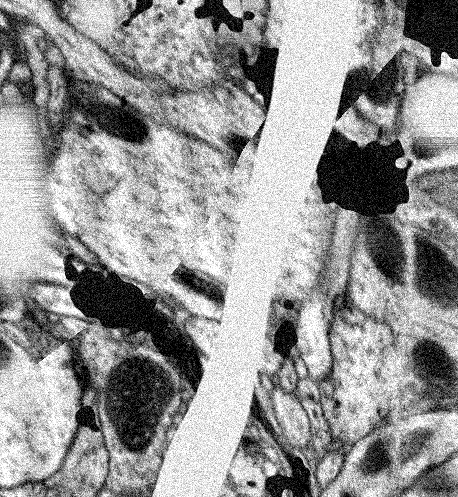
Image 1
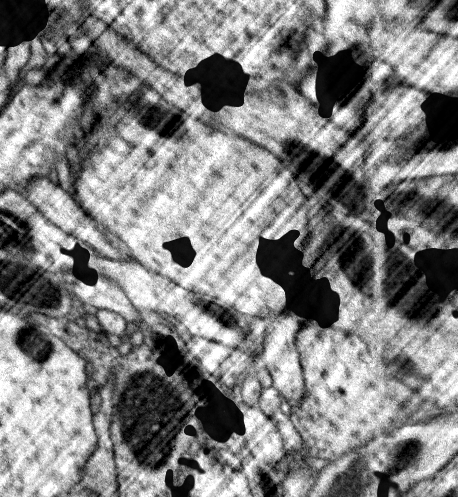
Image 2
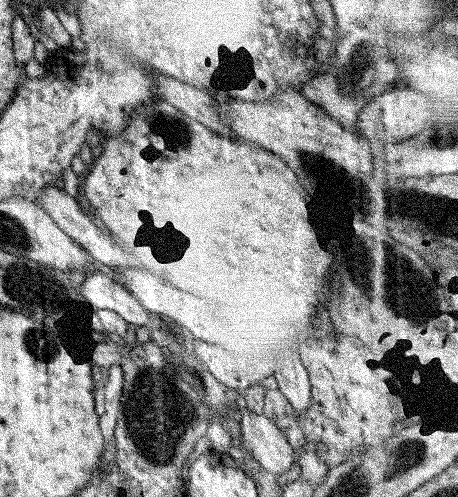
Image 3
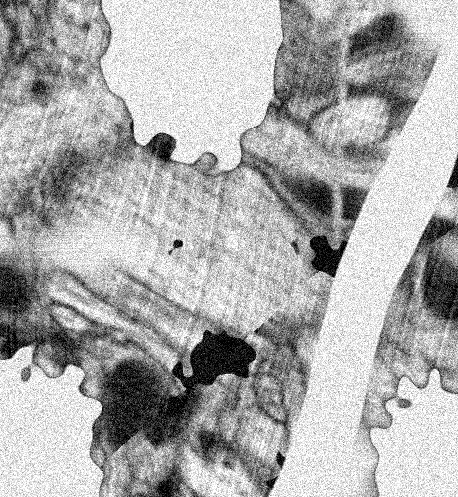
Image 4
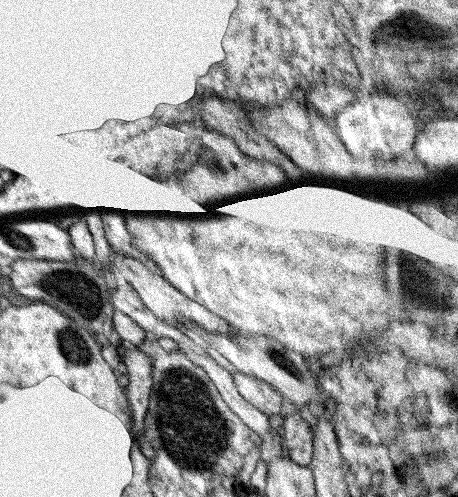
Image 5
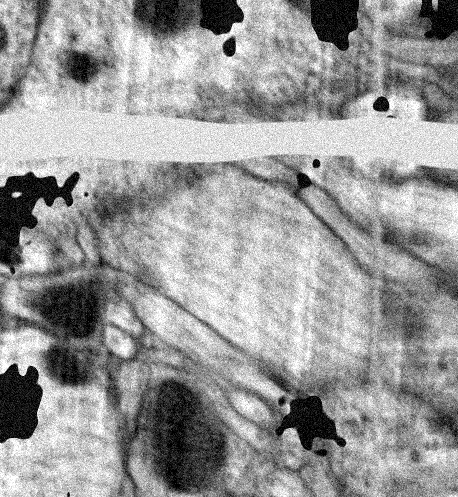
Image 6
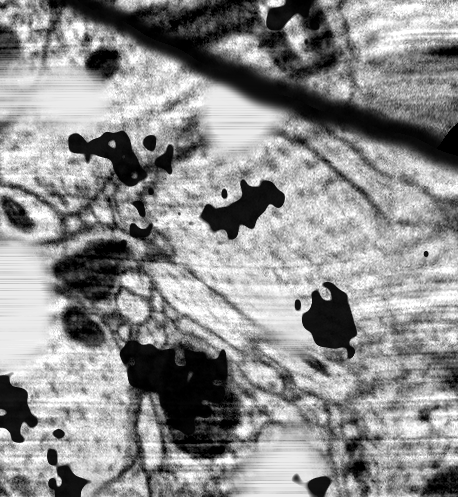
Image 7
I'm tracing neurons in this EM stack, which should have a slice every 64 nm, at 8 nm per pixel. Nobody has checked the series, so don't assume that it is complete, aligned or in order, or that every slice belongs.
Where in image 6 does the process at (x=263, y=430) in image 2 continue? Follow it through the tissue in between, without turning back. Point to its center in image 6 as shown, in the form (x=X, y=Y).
(x=285, y=495)

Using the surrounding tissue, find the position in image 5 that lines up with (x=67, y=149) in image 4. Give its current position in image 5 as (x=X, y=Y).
(x=127, y=158)

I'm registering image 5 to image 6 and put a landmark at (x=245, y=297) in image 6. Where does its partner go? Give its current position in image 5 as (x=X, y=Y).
(x=255, y=278)

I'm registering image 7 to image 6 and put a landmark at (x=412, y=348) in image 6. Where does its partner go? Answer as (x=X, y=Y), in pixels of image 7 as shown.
(x=425, y=302)

